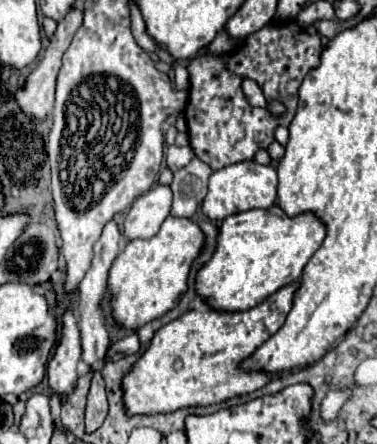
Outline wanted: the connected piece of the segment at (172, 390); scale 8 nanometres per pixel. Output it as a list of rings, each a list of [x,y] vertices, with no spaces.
[[[296,282],[288,284],[268,296],[262,304],[244,312],[190,310],[162,326],[150,340],[146,352],[122,378],[124,412],[128,416],[168,414],[188,406],[220,404],[268,384],[272,376],[264,372],[248,374],[240,370],[238,364],[280,330],[286,314],[292,308],[292,296],[296,288]]]

